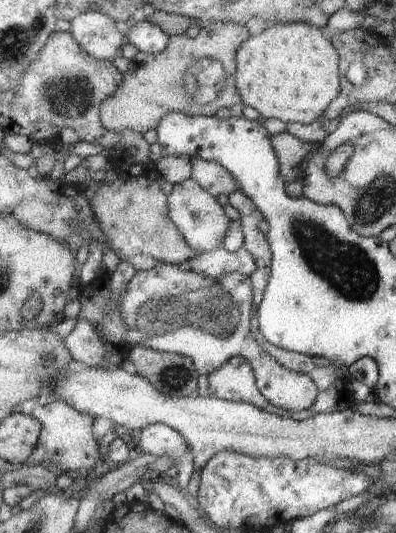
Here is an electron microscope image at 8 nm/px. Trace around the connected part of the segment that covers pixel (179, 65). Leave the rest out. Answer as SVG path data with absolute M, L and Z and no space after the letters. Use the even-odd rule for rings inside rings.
M203 22L200 23L198 35L190 38L186 34L169 36L166 47L160 53L145 54L138 52L129 63L124 73L122 85L112 97L102 103L100 115L103 124L108 131L114 133L123 131L135 131L145 133L154 129L158 121L172 111L184 113L188 117L194 115L212 116L218 109L229 109L232 105L240 105L241 99L235 87L234 57L238 46L249 38L244 26L233 23ZM202 58L212 58L221 63L225 73L225 84L218 97L206 105L198 105L188 97L184 89L184 73L192 61Z

